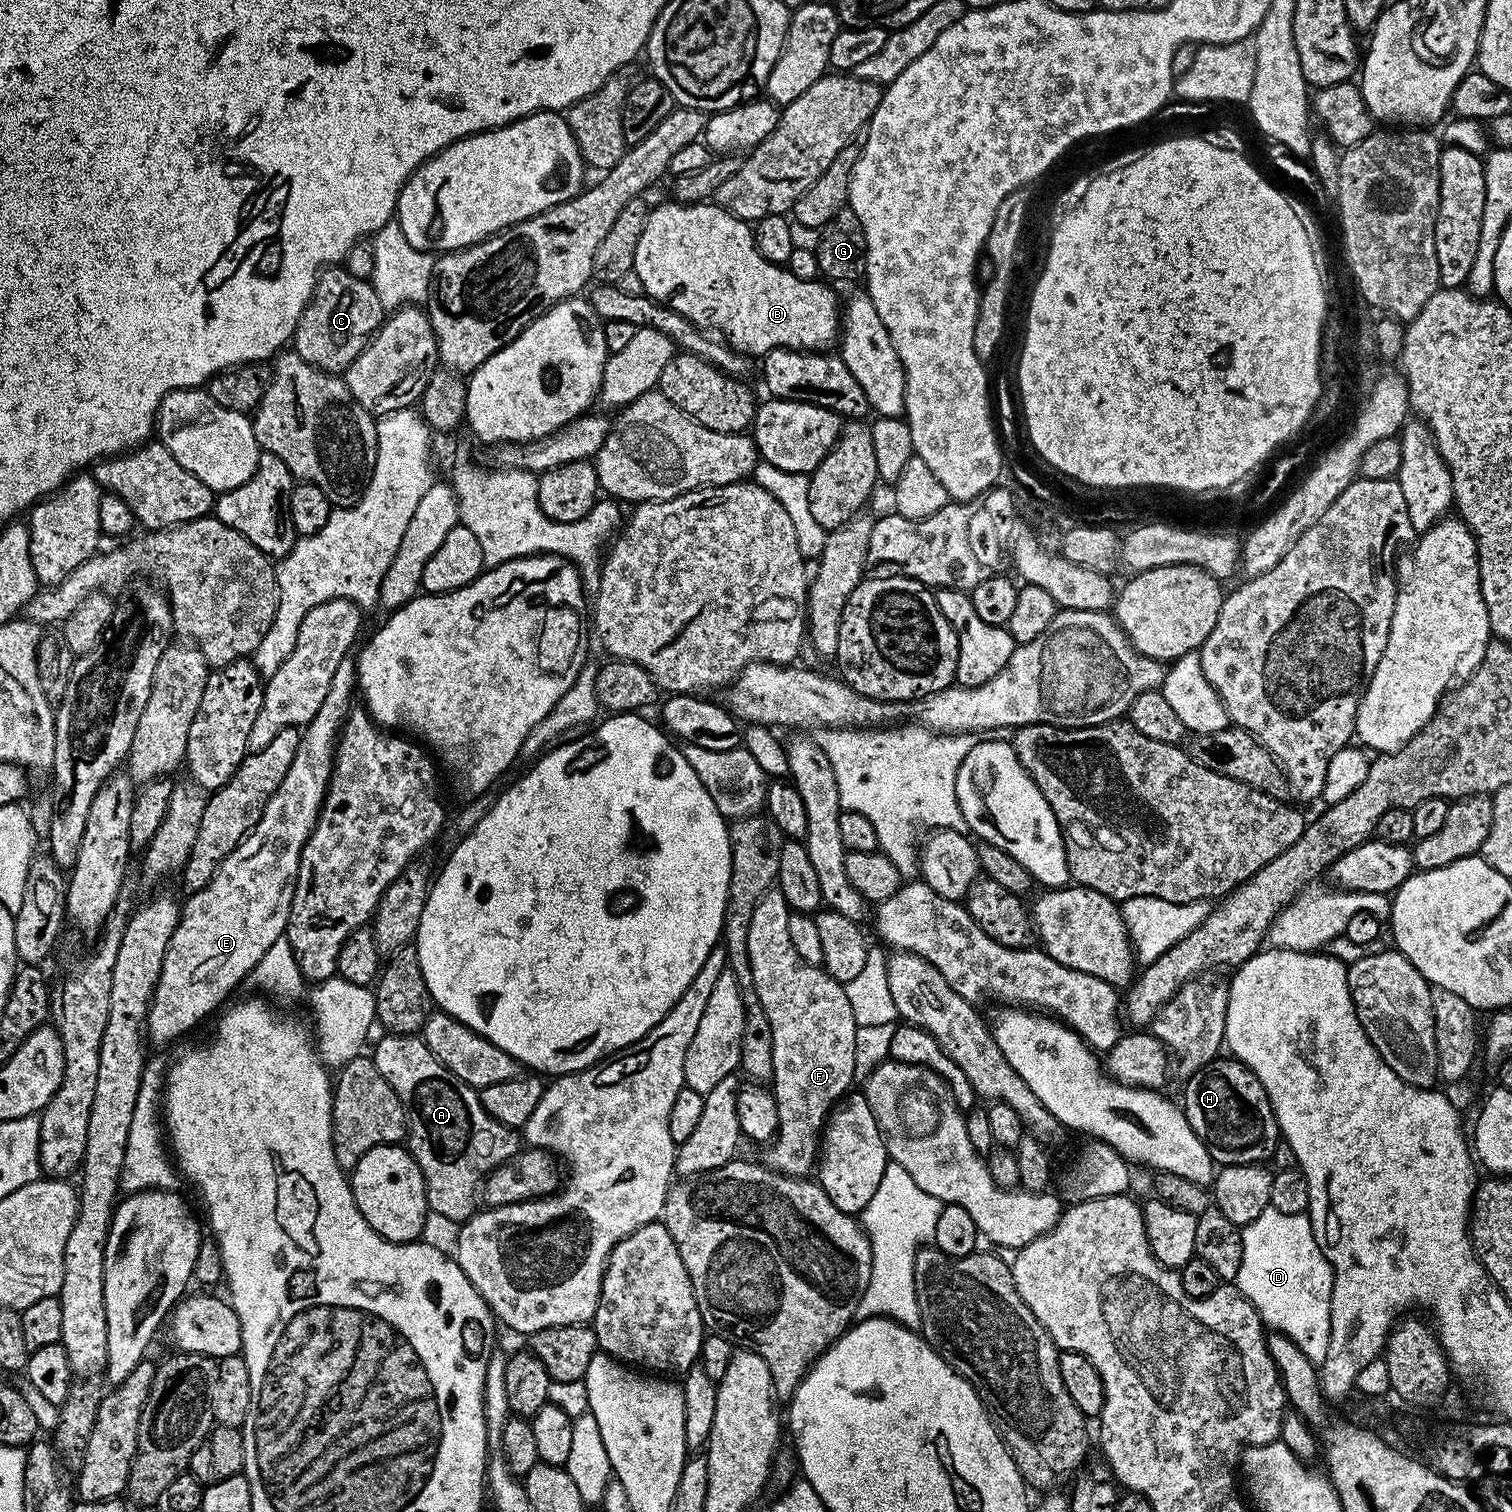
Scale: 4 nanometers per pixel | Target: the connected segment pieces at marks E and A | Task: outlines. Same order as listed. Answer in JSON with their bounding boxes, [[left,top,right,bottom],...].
[[147,659,357,1044],[374,1035,521,1222]]

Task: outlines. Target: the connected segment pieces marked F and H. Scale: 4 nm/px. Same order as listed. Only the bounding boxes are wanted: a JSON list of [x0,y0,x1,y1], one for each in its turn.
[[746,890,857,1178],[1183,1058,1281,1165]]

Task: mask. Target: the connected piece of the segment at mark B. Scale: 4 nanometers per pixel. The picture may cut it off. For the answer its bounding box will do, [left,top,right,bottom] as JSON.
[632,202,842,358]

